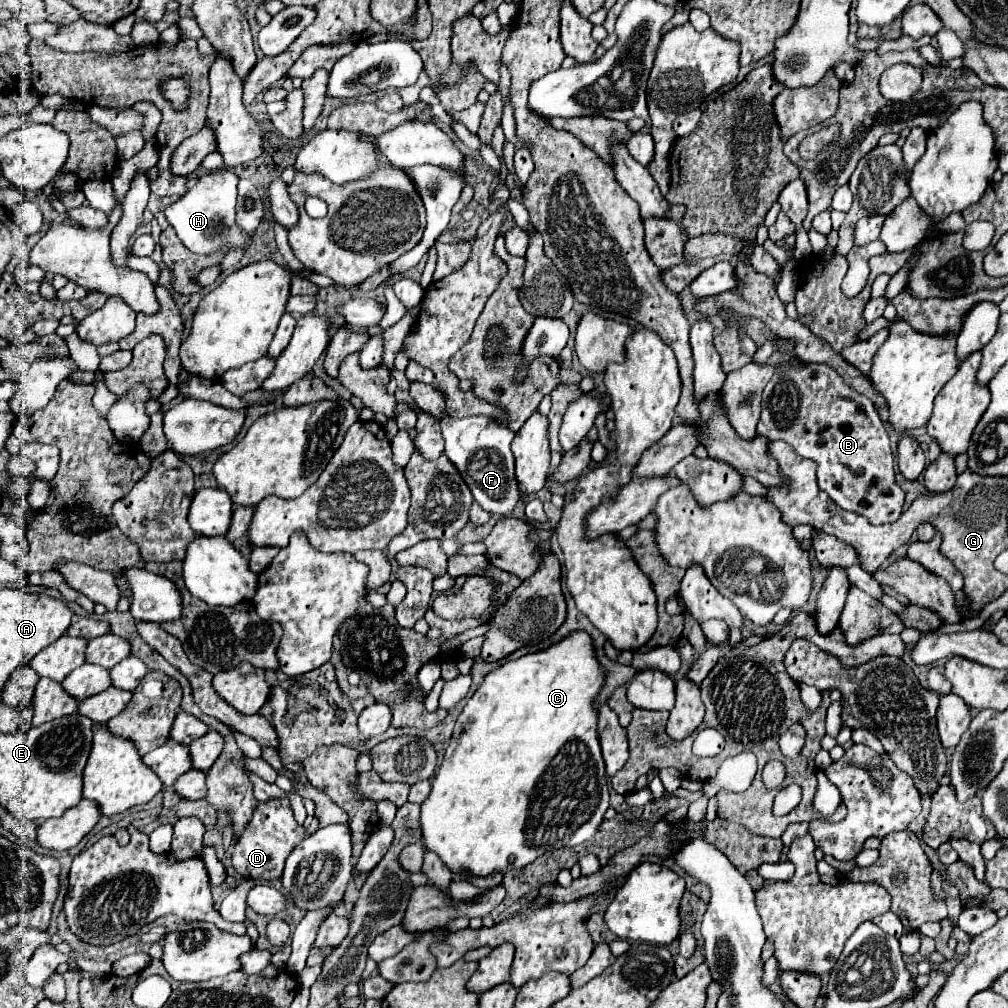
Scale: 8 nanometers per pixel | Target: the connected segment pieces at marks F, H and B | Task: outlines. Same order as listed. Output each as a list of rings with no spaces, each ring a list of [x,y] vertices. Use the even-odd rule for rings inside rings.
[[[484,415],[476,419],[444,419],[440,425],[446,441],[446,457],[456,465],[480,507],[488,513],[508,515],[522,497],[514,477],[514,457],[510,451],[514,431]]]
[[[212,171],[206,173],[198,179],[198,183],[184,193],[178,201],[166,207],[164,215],[166,221],[174,227],[178,239],[188,247],[192,253],[208,255],[208,253],[218,253],[220,249],[236,251],[236,249],[248,249],[252,243],[252,235],[248,233],[232,233],[232,215],[236,207],[236,193],[238,193],[238,177],[228,171]]]
[[[804,363],[798,369],[786,371],[786,377],[780,377],[784,371],[778,371],[776,377],[764,387],[762,393],[762,415],[758,421],[758,433],[770,441],[782,439],[794,447],[800,457],[812,459],[818,465],[818,485],[828,497],[842,509],[868,517],[872,525],[894,523],[904,505],[904,491],[894,479],[894,459],[888,441],[888,433],[876,413],[874,403],[848,387],[842,377],[828,365]]]

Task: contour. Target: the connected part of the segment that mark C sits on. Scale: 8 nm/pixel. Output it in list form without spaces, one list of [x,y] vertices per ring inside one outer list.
[[[576,631],[576,633],[568,635],[566,639],[562,639],[560,643],[552,645],[546,651],[530,653],[530,655],[524,655],[516,661],[508,661],[500,669],[486,675],[482,687],[472,695],[472,699],[466,703],[464,711],[458,715],[452,741],[446,749],[442,765],[438,767],[438,773],[434,775],[430,795],[422,803],[422,811],[420,811],[420,827],[422,827],[424,847],[428,851],[436,853],[452,873],[458,873],[460,877],[486,877],[494,871],[506,873],[512,869],[522,869],[528,863],[532,863],[534,859],[538,859],[540,855],[544,855],[546,851],[582,845],[598,833],[598,827],[600,827],[604,813],[608,809],[608,785],[606,785],[600,743],[598,743],[598,735],[596,735],[596,719],[598,719],[596,715],[598,713],[594,709],[594,699],[596,699],[602,683],[604,683],[604,671],[594,655],[592,639],[584,631]]]

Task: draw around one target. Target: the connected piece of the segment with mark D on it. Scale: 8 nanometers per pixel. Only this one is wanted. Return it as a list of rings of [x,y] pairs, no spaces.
[[[278,797],[278,799],[258,803],[252,813],[252,821],[246,825],[246,829],[242,831],[242,835],[234,845],[232,865],[246,879],[266,881],[266,883],[276,881],[282,877],[286,857],[304,837],[306,837],[306,831],[302,825],[296,823],[288,797]]]

